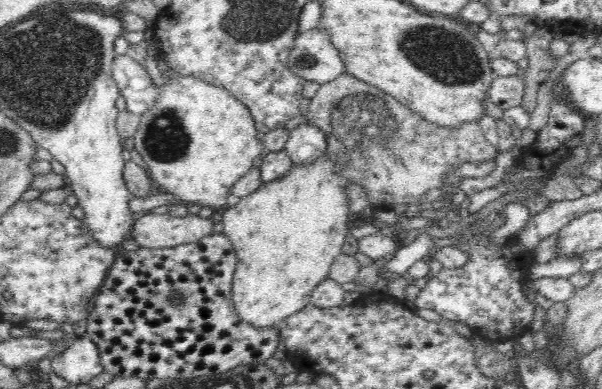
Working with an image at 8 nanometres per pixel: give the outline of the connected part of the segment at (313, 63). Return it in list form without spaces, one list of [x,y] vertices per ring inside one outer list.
[[[315,28],[301,32],[287,61],[287,67],[297,78],[321,86],[346,73],[339,50],[331,44],[331,36],[325,31]]]

